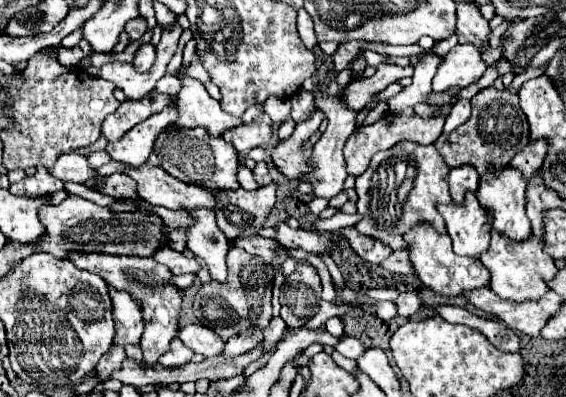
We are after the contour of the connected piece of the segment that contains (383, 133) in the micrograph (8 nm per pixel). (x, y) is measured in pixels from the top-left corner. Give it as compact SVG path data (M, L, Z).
M385 115L377 123L353 131L353 135L351 135L351 139L347 139L345 151L343 151L345 165L347 165L347 175L359 177L367 169L371 157L377 151L389 149L389 147L393 147L395 143L399 143L403 139L411 139L411 141L423 143L423 145L433 143L443 133L443 123L445 123L445 115L431 115L431 117L419 117L419 115Z

